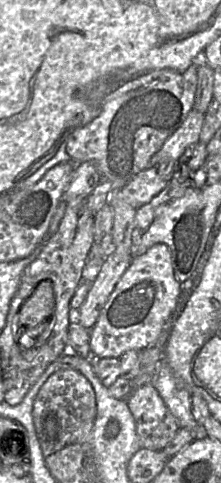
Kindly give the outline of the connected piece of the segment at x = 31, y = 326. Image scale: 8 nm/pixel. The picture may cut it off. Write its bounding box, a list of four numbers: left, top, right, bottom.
[17,280,55,337]

